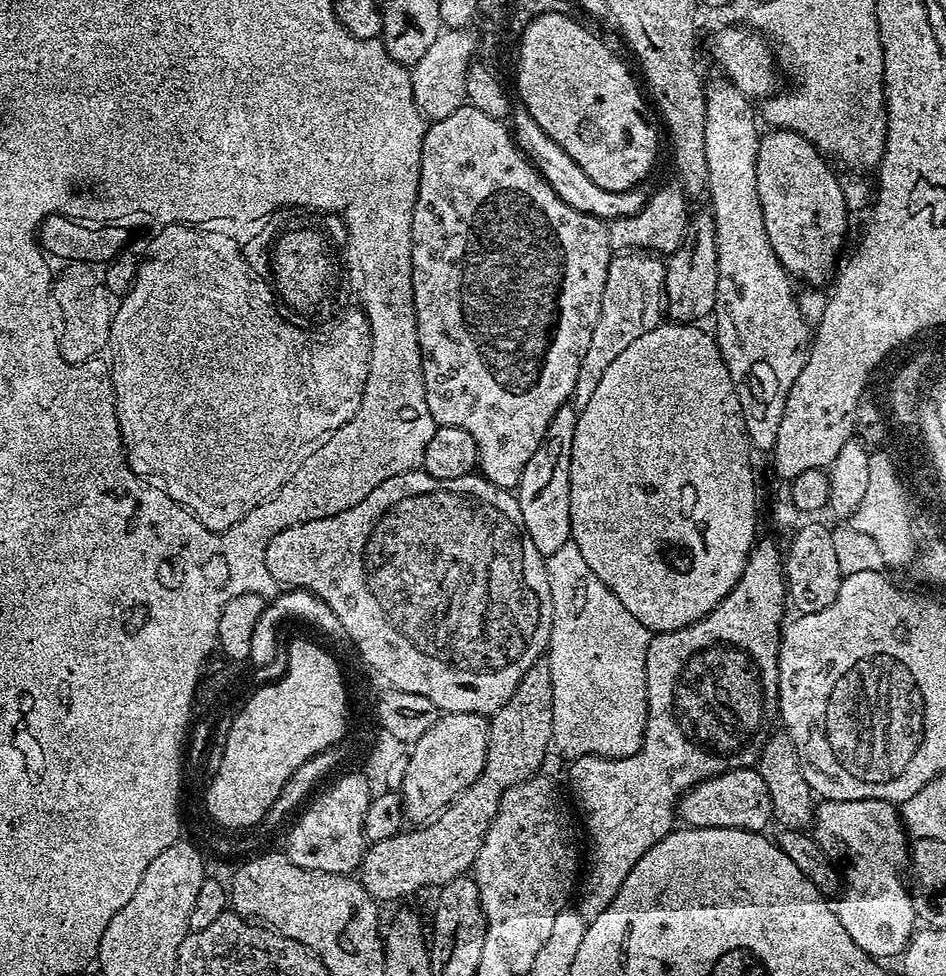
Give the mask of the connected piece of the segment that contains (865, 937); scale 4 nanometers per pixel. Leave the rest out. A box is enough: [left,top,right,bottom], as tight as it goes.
[815,799,918,960]

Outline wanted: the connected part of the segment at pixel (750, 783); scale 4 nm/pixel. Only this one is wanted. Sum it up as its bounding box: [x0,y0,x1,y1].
[678,767,774,833]

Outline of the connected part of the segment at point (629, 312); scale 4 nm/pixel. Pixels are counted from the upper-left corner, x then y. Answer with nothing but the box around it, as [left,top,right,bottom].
[572,250,667,409]

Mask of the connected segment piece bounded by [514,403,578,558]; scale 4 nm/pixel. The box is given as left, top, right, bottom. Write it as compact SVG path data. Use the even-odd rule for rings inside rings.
M571 403L563 404L550 420L550 426L534 450L534 458L526 462L520 484L514 489L518 506L522 510L522 522L526 522L528 537L534 541L538 554L547 557L572 539L570 522L570 458L574 450L574 430L577 409Z

